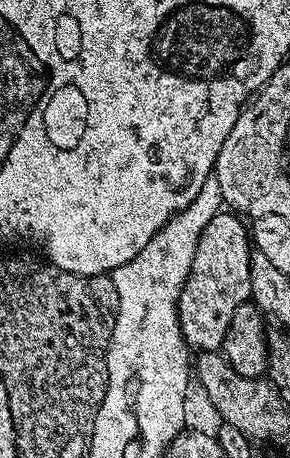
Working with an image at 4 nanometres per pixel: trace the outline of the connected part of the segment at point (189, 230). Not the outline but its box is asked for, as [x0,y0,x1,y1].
[94,178,223,436]

